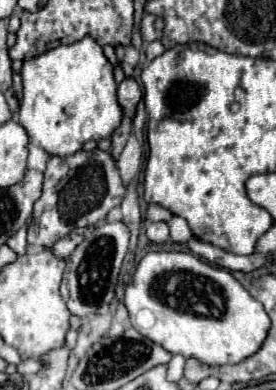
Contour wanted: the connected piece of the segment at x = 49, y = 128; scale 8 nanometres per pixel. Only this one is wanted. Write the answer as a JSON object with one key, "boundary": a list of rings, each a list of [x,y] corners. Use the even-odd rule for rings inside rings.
{"boundary":[[[85,36],[75,44],[57,46],[23,62],[21,80],[23,100],[19,122],[27,130],[31,142],[47,154],[71,156],[89,140],[99,142],[109,138],[123,118],[123,110],[117,102],[113,64],[91,36]]]}

